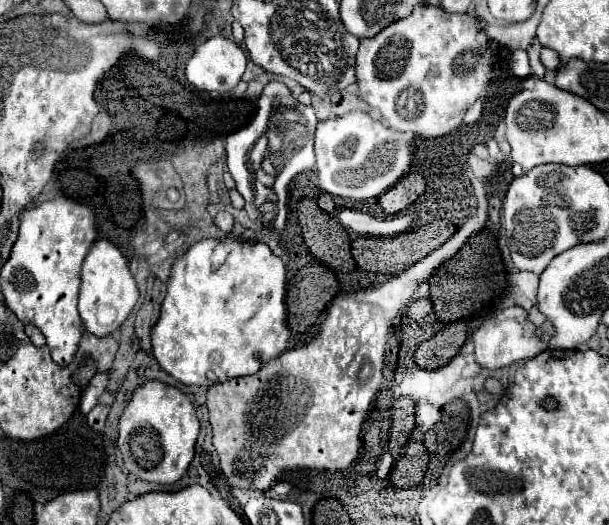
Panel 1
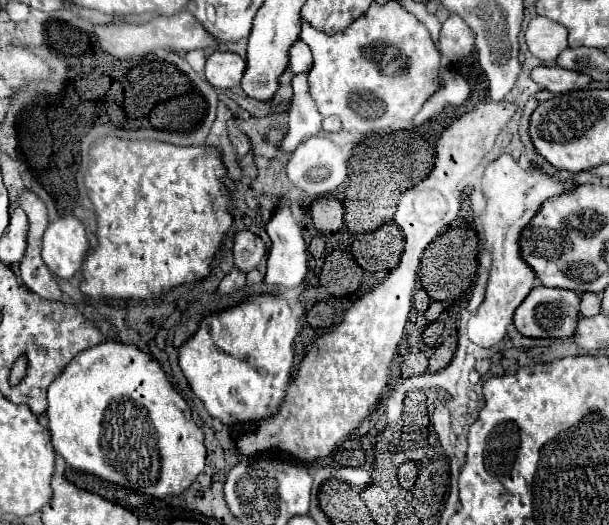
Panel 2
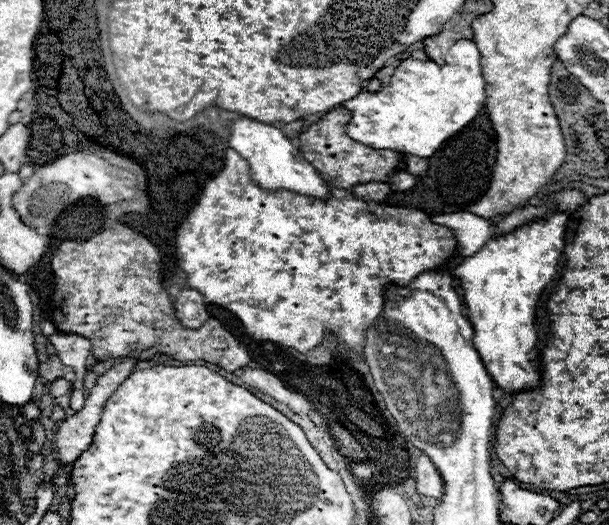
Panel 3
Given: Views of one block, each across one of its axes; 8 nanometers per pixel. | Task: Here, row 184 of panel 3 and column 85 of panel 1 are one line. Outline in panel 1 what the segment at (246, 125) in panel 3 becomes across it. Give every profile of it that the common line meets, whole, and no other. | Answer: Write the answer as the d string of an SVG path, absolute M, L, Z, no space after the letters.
M108 240L94 242L90 254L82 264L82 288L80 288L80 304L78 304L86 330L96 336L114 334L130 316L136 300L138 300L138 286L128 270L122 252Z

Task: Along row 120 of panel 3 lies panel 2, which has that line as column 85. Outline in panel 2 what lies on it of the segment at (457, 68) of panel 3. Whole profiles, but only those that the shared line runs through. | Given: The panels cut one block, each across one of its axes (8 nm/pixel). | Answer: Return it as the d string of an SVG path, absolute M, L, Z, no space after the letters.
M104 342L74 356L48 388L46 414L50 420L52 446L72 468L142 494L156 498L182 494L204 468L204 432L194 422L186 400L168 382L160 364L134 344Z

